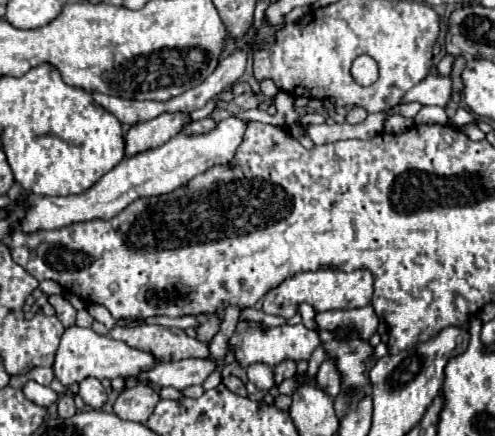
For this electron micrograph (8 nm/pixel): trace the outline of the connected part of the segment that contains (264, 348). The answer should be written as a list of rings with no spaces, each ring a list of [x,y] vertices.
[[[238,322],[234,336],[228,342],[234,350],[236,350],[236,360],[242,366],[250,366],[254,362],[264,362],[270,366],[276,366],[282,360],[308,360],[310,354],[320,346],[320,332],[314,328],[306,328],[304,324],[296,324],[296,326],[278,326],[278,328],[266,328],[262,330],[258,324],[254,322]]]

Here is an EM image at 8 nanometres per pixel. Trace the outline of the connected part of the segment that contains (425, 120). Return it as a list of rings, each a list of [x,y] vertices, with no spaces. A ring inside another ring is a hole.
[[[422,106],[414,118],[416,124],[448,124],[448,116],[440,106]]]

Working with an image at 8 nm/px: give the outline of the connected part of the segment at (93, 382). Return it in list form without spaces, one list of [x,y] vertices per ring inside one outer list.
[[[84,378],[80,384],[78,384],[78,394],[82,396],[82,400],[94,408],[94,410],[100,410],[106,402],[106,390],[104,386],[100,384],[98,378]]]

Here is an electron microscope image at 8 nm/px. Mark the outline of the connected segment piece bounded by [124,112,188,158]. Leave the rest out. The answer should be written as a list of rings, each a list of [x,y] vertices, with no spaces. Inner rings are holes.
[[[182,112],[160,114],[154,120],[134,124],[124,136],[124,158],[130,158],[130,154],[140,154],[142,150],[162,146],[164,142],[174,138],[174,134],[178,134],[184,124],[188,124],[188,116]]]

